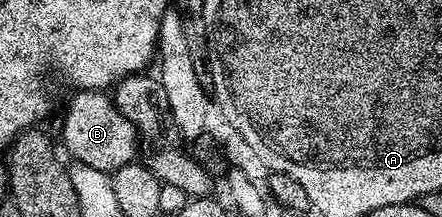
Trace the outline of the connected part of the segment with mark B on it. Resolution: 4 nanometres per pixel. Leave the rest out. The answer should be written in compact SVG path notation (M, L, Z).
M78 90L62 114L62 142L75 163L113 172L135 161L140 154L138 130L114 106L109 93Z

